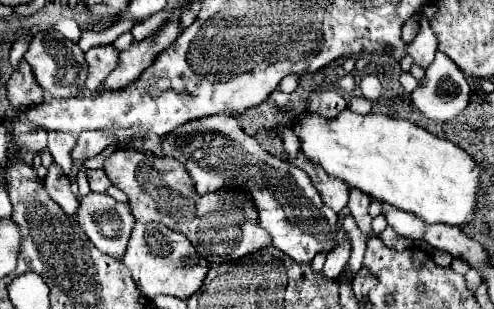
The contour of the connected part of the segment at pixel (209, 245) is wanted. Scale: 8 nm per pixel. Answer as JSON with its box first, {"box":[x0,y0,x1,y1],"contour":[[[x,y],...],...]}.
{"box":[105,148,273,264],"contour":[[[117,148],[107,160],[105,160],[105,172],[113,186],[117,186],[121,192],[127,194],[129,206],[133,216],[139,222],[161,222],[171,230],[177,230],[185,234],[191,244],[197,248],[197,252],[209,260],[209,264],[223,264],[233,262],[243,256],[249,256],[253,252],[259,252],[273,244],[271,236],[259,226],[259,214],[253,204],[253,198],[239,190],[239,188],[219,188],[217,192],[209,192],[205,196],[199,196],[195,192],[195,182],[185,170],[183,164],[173,160],[171,156],[147,156],[135,148]]]}

